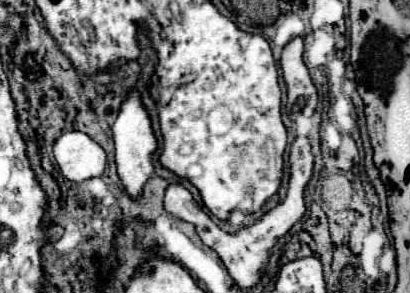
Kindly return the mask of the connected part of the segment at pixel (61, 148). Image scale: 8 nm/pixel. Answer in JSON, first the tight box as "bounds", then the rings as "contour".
{"bounds":[54,133,106,183],"contour":[[[64,133],[54,145],[54,153],[62,173],[66,173],[66,179],[79,183],[104,173],[106,153],[84,133]]]}

